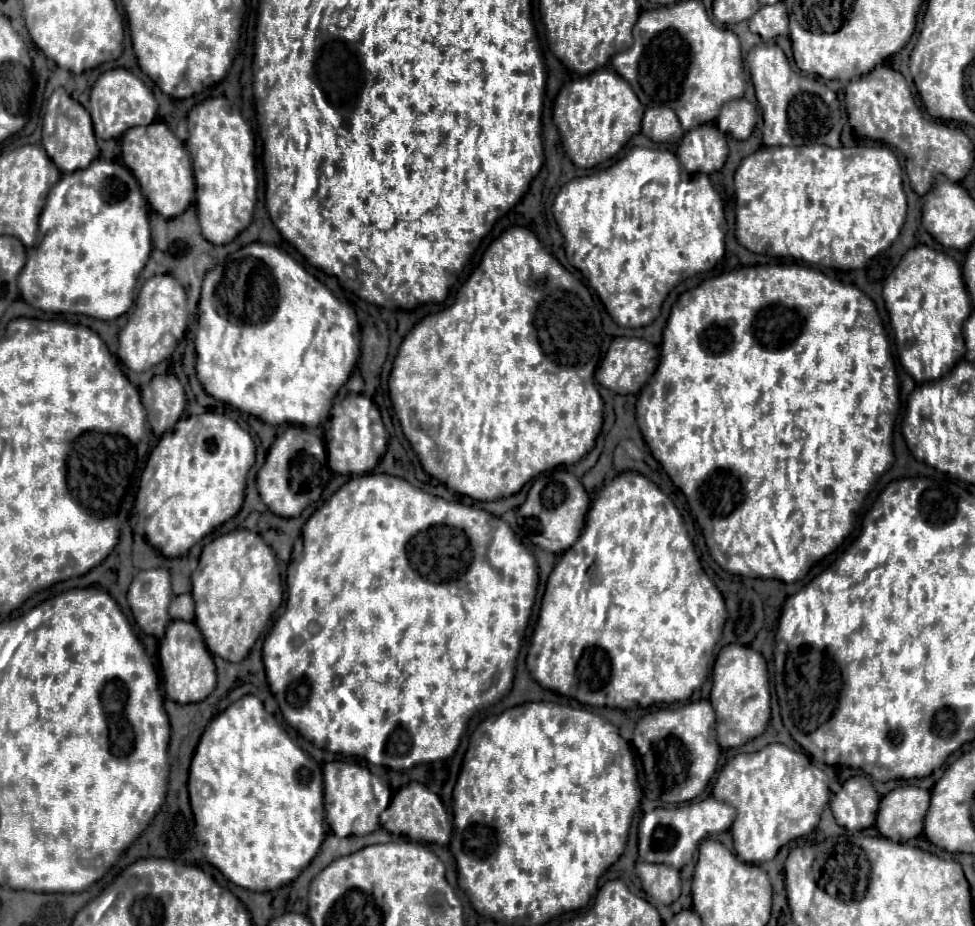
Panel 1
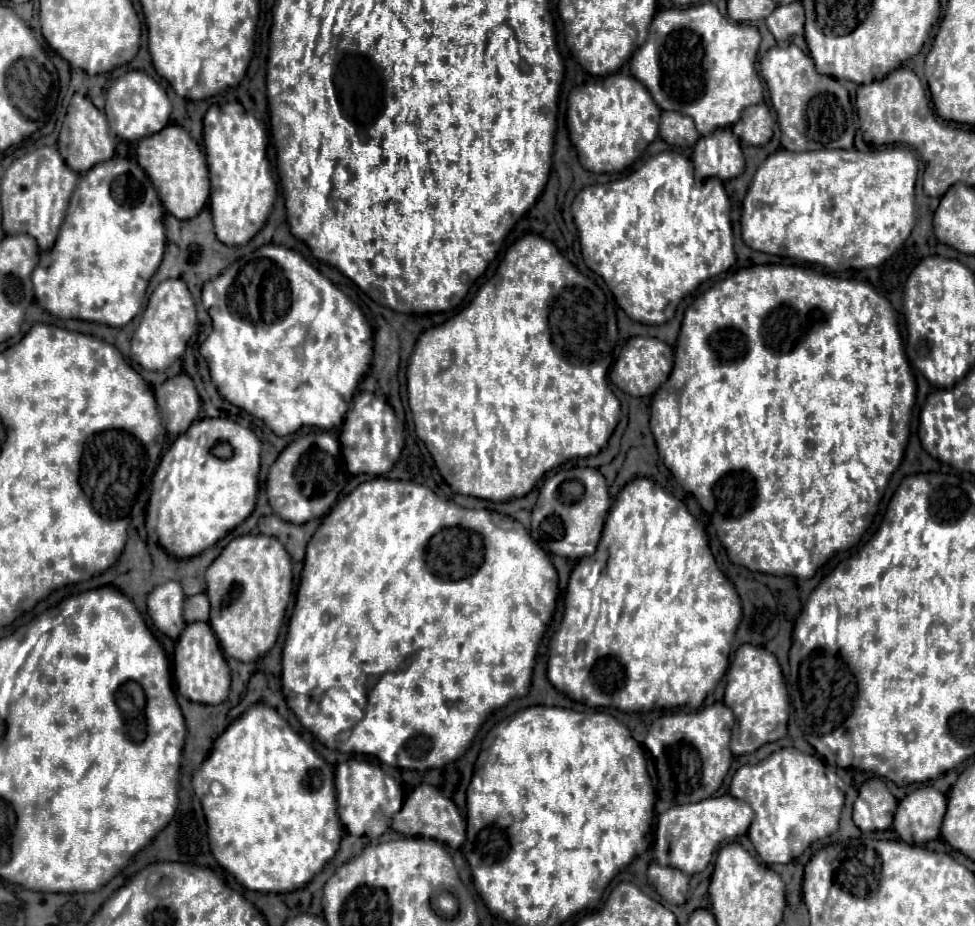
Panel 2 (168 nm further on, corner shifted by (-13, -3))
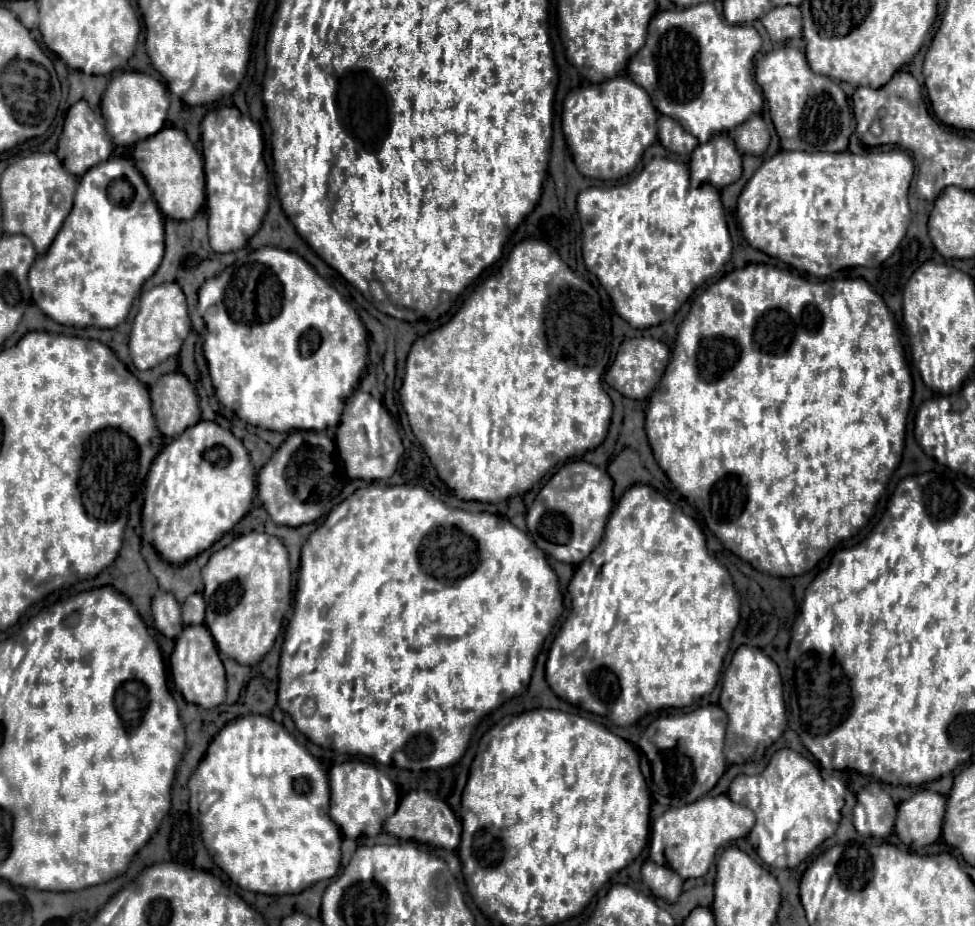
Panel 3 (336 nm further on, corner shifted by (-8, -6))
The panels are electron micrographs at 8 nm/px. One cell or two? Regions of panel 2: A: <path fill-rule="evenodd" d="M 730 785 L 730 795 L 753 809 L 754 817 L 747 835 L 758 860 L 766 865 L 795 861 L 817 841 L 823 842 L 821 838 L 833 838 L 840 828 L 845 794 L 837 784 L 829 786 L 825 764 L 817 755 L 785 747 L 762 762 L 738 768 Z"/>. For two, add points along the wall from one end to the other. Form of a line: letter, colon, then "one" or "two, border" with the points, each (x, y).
A: one

